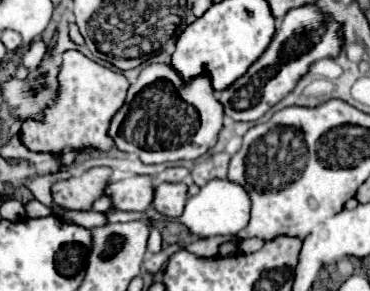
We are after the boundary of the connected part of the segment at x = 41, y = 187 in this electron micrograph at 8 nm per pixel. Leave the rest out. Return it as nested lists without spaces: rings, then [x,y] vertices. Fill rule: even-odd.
[[[45,175],[45,177],[37,177],[37,179],[31,183],[31,191],[33,191],[33,195],[35,195],[41,203],[45,203],[45,205],[51,205],[49,187],[53,185],[55,179],[57,179],[55,175]]]

